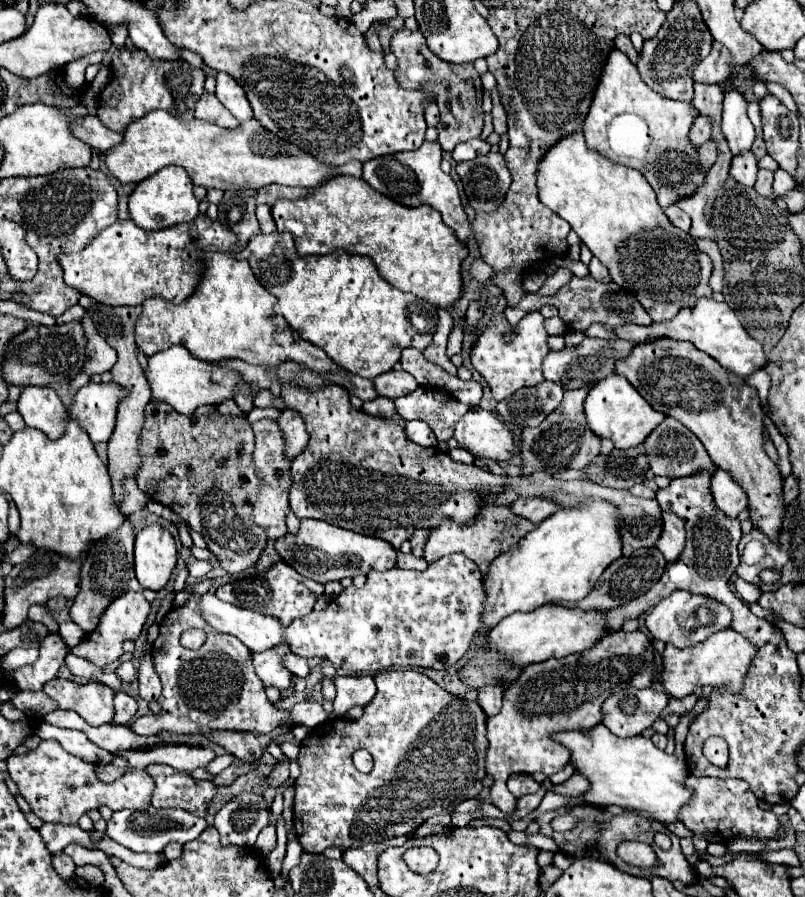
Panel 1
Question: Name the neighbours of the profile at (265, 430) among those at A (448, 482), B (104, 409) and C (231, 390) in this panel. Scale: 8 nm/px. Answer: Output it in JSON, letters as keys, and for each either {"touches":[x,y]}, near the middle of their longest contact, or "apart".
{"A":{"touches":[290,487]},"B":"apart","C":"apart"}

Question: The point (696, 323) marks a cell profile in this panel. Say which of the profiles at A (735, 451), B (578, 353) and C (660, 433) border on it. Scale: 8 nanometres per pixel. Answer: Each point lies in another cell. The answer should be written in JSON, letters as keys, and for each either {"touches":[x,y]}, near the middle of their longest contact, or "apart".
{"A":{"touches":[697,349]},"B":{"touches":[611,338]},"C":"apart"}

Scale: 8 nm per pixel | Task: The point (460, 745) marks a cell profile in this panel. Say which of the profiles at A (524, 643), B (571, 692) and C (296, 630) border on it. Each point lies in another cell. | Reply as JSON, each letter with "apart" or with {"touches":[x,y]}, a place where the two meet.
{"A":"apart","B":{"touches":[488,746]},"C":{"touches":[389,668]}}

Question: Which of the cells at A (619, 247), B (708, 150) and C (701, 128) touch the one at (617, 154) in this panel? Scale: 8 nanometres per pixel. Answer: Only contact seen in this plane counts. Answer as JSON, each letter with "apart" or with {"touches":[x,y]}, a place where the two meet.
{"A":{"touches":[624,165]},"B":{"touches":[697,163]},"C":{"touches":[687,135]}}

